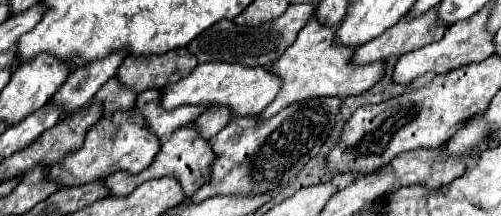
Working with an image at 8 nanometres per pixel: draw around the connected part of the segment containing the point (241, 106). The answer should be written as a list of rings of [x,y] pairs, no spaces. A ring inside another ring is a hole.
[[[206,62],[198,64],[196,70],[182,78],[176,84],[168,84],[162,88],[162,106],[166,110],[172,110],[176,106],[184,104],[204,104],[204,106],[214,106],[214,104],[224,104],[232,110],[234,116],[252,116],[262,112],[278,94],[282,86],[280,76],[270,72],[268,66],[256,66],[248,68],[242,64],[228,64],[228,62]]]

